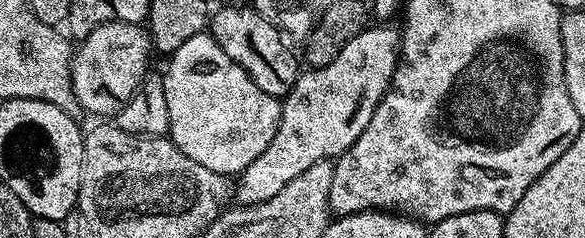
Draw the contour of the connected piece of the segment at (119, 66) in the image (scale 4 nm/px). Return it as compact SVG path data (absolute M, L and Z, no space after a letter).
M106 22L77 43L72 54L72 92L79 107L90 114L117 115L124 103L142 87L150 66L150 31L136 22Z

